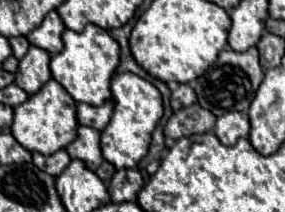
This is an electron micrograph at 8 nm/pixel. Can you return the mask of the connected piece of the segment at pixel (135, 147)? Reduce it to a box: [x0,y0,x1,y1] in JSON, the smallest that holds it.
[101,73,163,169]

